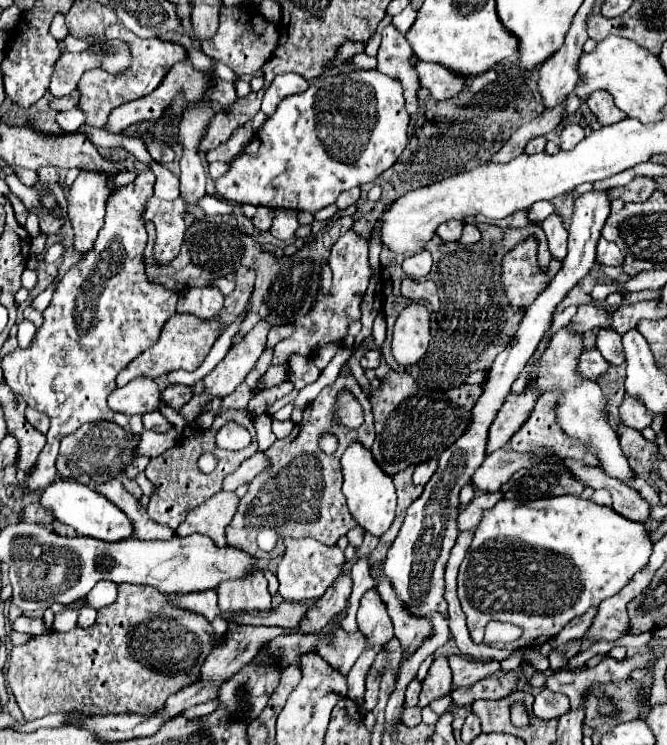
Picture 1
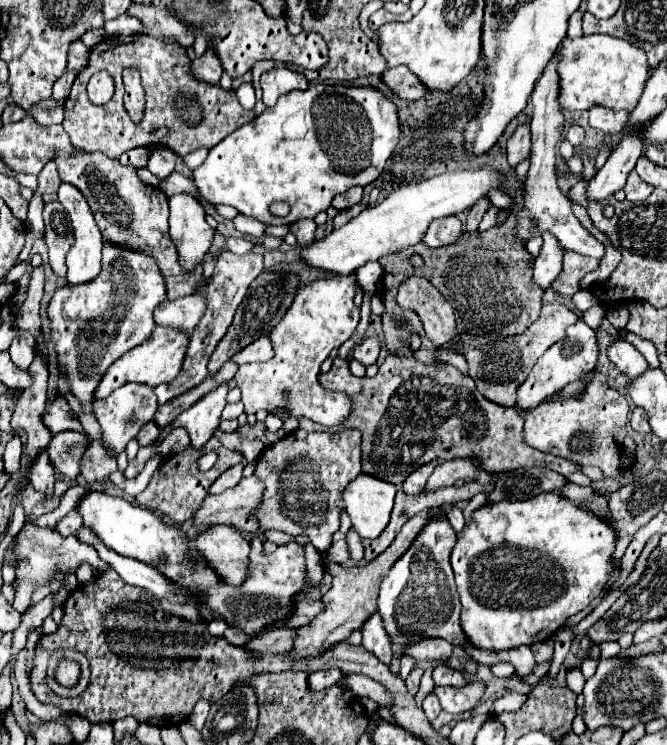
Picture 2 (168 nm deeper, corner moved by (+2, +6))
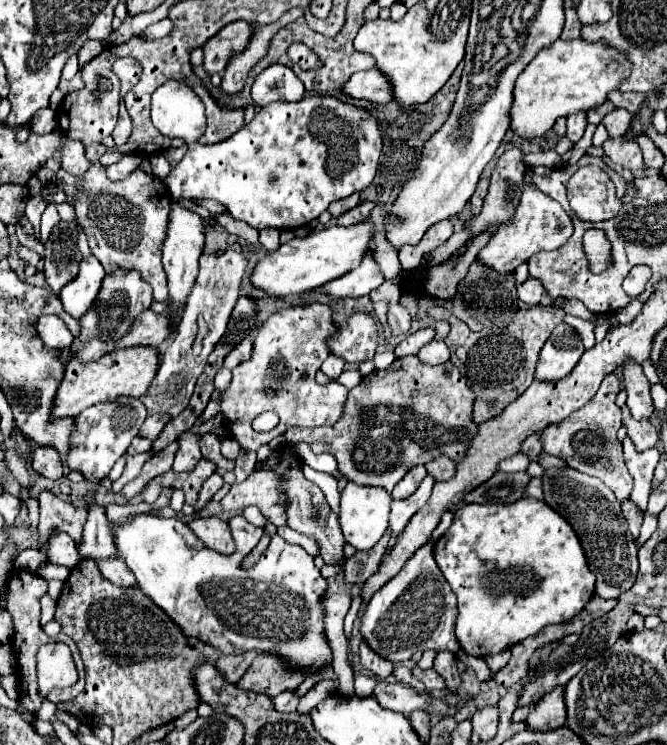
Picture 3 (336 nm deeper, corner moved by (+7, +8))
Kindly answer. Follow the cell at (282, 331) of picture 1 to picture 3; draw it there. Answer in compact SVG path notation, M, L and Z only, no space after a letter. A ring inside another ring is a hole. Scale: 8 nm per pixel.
M243 340L243 342L239 342L227 356L225 356L225 362L223 362L223 366L225 368L235 368L237 364L241 364L241 362L245 362L249 356L251 356L251 350L253 350L253 344L249 342L249 340Z

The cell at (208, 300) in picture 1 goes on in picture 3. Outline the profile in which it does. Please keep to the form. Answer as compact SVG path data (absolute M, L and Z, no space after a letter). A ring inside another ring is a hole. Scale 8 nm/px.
M151 310L141 312L131 330L117 340L115 350L123 350L123 348L135 348L135 346L151 346L151 348L159 348L165 340L169 338L169 314L155 314Z

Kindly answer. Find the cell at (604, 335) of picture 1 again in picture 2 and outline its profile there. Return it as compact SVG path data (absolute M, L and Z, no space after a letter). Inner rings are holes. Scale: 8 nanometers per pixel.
M614 340L608 346L608 358L612 364L618 366L620 372L624 372L628 378L634 378L638 374L642 374L648 366L648 362L644 360L644 356L626 340Z

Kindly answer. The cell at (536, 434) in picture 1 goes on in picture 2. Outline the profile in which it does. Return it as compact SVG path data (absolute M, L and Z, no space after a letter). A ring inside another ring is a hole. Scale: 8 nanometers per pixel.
M594 370L592 374L594 376L588 380L578 398L570 396L569 399L548 400L530 410L526 414L522 436L524 442L536 450L562 456L578 464L598 466L602 468L606 478L620 482L628 476L628 472L622 474L622 470L618 468L618 454L622 452L630 406L620 392L608 386L606 376L600 370Z

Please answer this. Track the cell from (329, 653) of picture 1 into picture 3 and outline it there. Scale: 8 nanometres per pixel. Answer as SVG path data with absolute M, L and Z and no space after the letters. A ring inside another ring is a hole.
M289 690L287 694L279 694L277 698L273 698L273 708L277 712L293 712L299 704L299 698Z

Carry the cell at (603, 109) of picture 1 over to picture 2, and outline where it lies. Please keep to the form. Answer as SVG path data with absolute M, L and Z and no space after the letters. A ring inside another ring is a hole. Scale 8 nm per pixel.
M600 104L590 108L590 126L596 130L602 130L604 134L618 132L618 128L622 128L622 124L626 122L628 122L628 112L616 112Z

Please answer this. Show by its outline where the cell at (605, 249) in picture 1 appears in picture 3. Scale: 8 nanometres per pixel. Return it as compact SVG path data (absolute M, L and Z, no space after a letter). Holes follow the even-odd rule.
M525 184L521 202L513 216L513 222L509 226L501 226L501 230L477 254L477 262L499 274L511 274L511 272L515 272L515 268L519 264L529 262L529 258L533 254L537 254L541 250L555 250L555 248L563 246L571 234L573 234L573 224L571 224L571 218L567 216L567 212L561 208L561 204L553 202L549 196L545 196L539 190L533 190L529 184Z

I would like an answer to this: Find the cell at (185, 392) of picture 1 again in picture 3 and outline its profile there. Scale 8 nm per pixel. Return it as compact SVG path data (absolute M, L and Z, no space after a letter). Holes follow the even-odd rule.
M159 414L157 416L147 416L147 420L143 422L143 426L139 428L139 436L143 436L143 438L149 438L151 442L159 436L159 432L163 430L163 426L165 426L167 422L165 422L165 418L161 418Z

